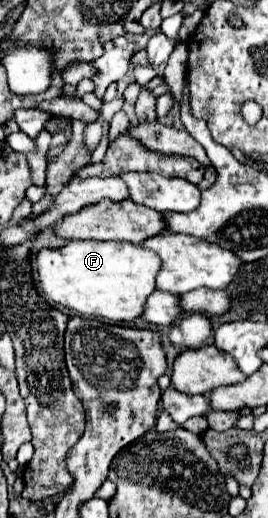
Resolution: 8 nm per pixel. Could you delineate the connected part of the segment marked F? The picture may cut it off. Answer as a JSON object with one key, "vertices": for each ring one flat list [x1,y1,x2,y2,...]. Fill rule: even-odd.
{"vertices":[[69,241,57,249,43,247,33,255,31,263,45,301,77,311,83,318,104,318,114,323,129,323,141,315,145,297,155,291,155,275,161,267,161,259,155,253,149,253,147,249,125,241]]}

